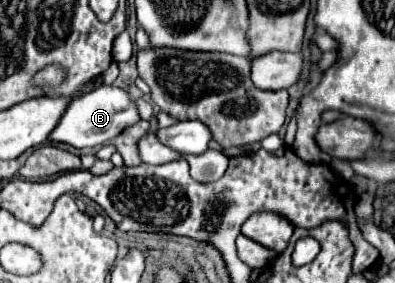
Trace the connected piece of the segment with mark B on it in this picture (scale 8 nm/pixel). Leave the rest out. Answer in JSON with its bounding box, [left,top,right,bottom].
[50,85,140,149]

